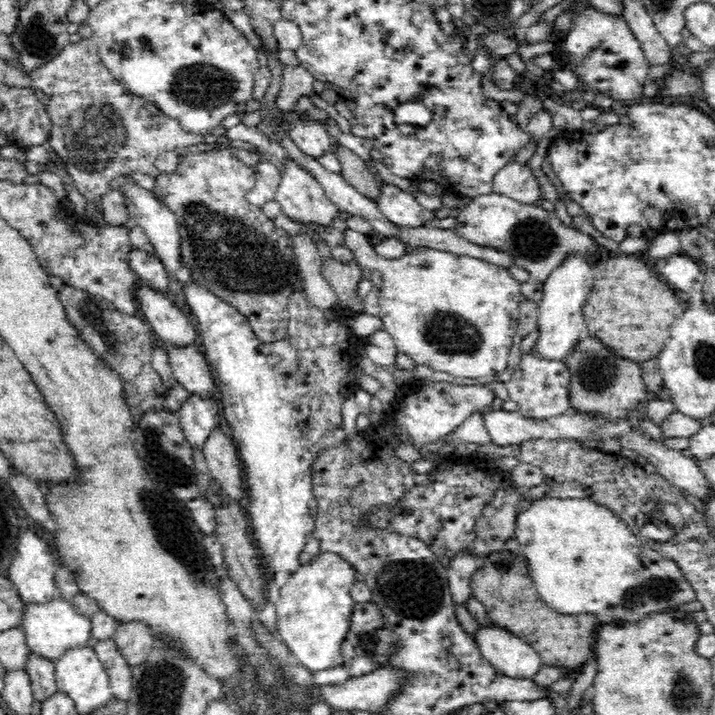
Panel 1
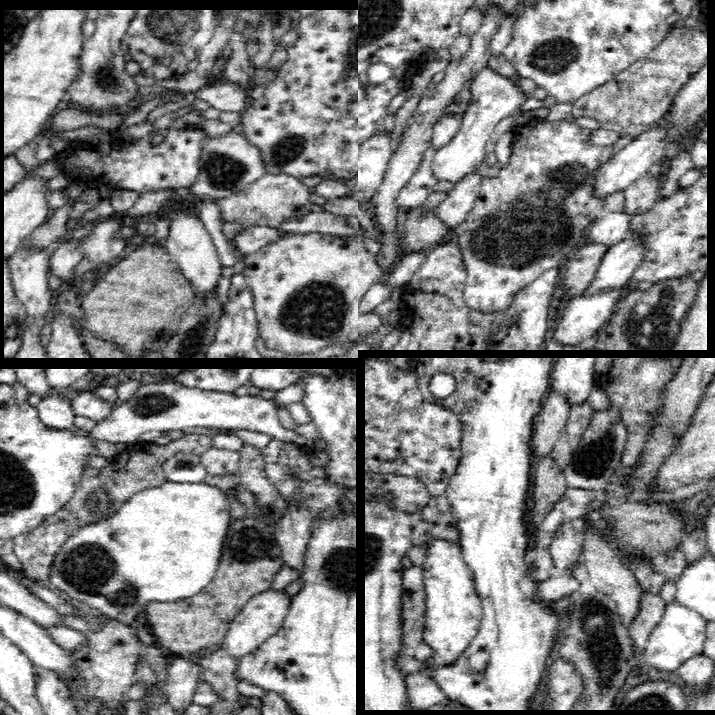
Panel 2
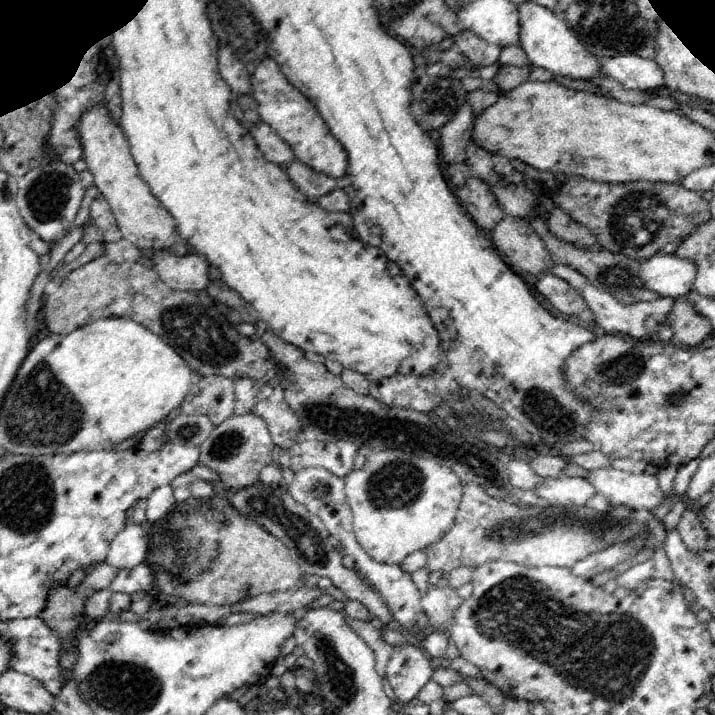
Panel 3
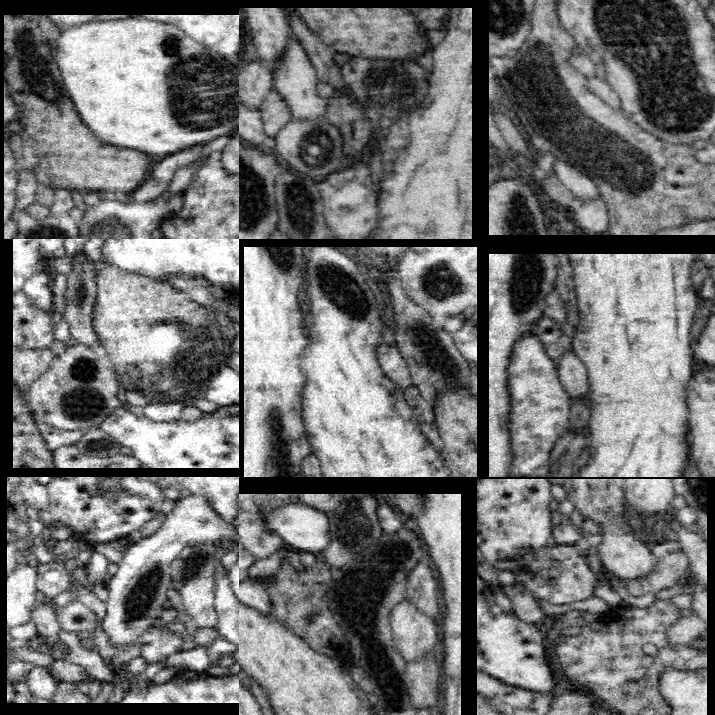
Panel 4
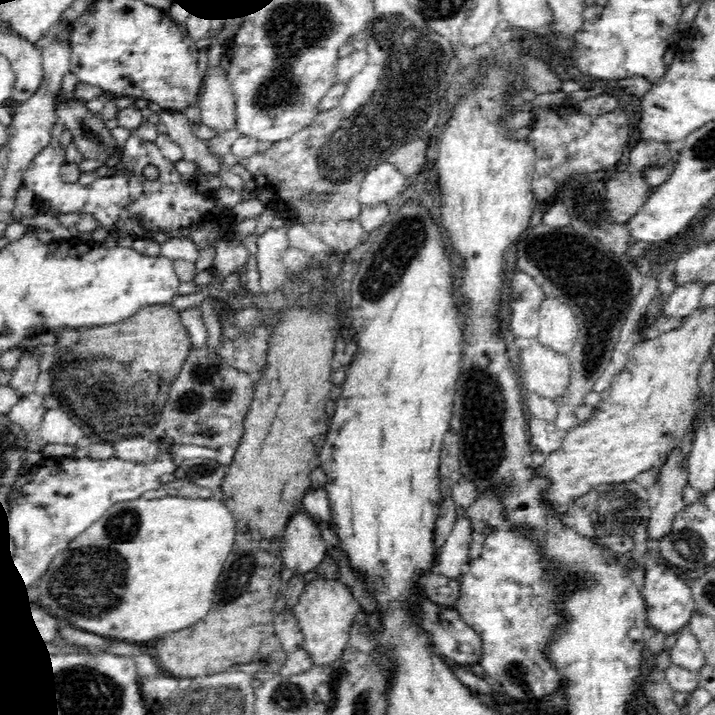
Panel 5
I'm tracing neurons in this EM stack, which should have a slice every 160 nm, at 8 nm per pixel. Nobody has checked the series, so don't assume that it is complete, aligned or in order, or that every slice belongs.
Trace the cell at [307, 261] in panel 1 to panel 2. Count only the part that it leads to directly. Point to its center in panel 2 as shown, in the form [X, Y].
[460, 197]

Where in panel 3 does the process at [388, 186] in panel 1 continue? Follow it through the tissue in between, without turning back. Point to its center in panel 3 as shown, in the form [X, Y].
[484, 528]

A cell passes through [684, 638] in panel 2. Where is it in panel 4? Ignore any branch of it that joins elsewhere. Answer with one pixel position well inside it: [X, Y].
[296, 79]

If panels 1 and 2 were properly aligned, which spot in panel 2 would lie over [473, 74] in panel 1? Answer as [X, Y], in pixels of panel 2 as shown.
[299, 59]

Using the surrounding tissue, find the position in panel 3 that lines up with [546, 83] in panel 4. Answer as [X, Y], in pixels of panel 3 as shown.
[630, 545]

